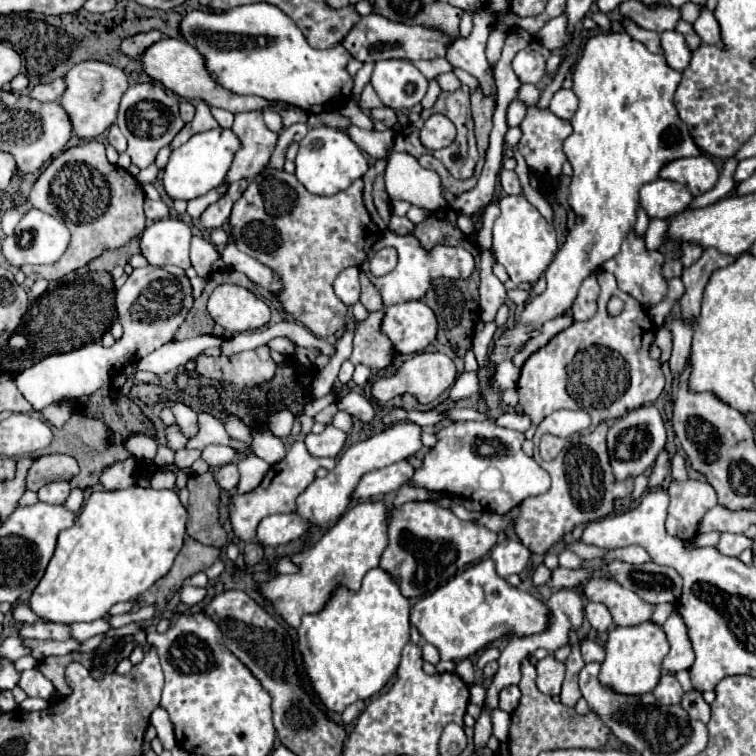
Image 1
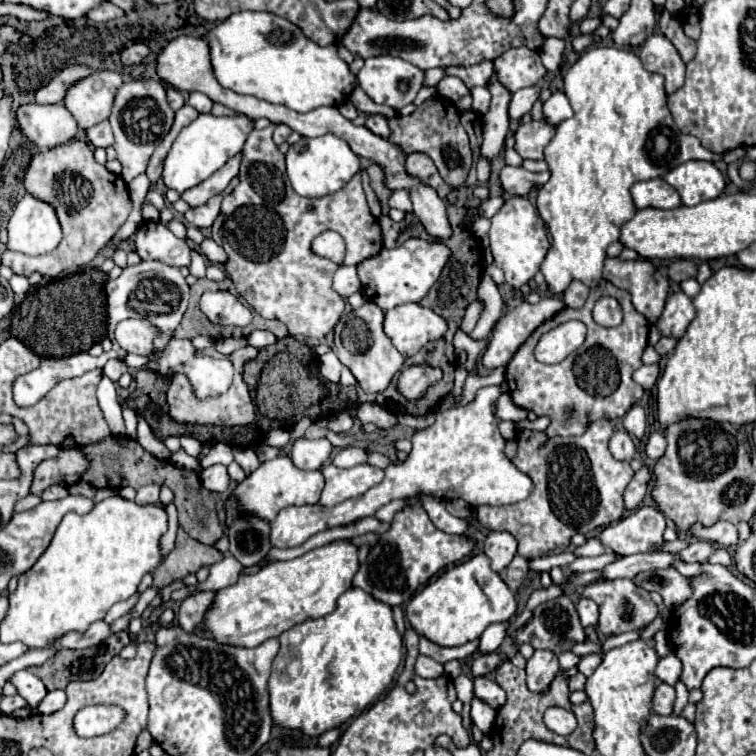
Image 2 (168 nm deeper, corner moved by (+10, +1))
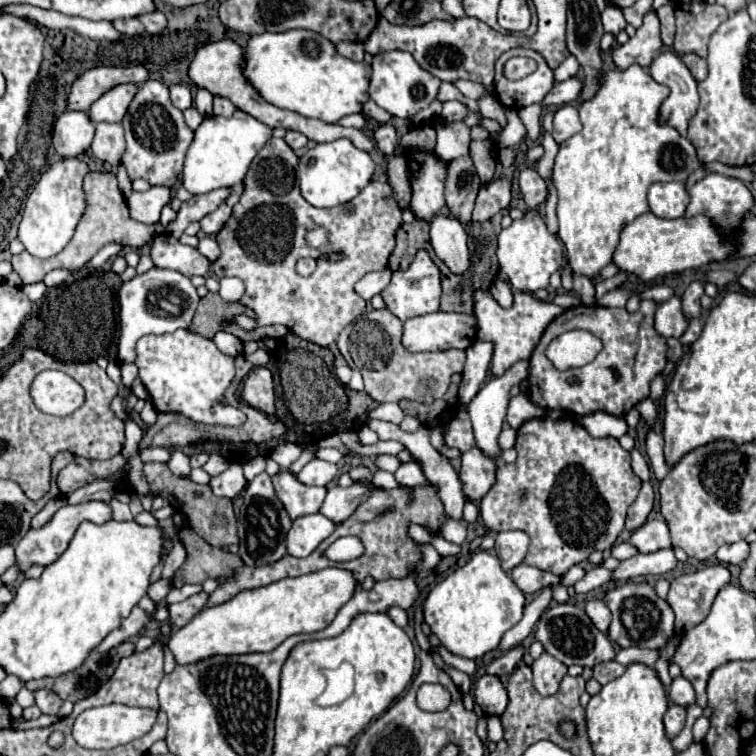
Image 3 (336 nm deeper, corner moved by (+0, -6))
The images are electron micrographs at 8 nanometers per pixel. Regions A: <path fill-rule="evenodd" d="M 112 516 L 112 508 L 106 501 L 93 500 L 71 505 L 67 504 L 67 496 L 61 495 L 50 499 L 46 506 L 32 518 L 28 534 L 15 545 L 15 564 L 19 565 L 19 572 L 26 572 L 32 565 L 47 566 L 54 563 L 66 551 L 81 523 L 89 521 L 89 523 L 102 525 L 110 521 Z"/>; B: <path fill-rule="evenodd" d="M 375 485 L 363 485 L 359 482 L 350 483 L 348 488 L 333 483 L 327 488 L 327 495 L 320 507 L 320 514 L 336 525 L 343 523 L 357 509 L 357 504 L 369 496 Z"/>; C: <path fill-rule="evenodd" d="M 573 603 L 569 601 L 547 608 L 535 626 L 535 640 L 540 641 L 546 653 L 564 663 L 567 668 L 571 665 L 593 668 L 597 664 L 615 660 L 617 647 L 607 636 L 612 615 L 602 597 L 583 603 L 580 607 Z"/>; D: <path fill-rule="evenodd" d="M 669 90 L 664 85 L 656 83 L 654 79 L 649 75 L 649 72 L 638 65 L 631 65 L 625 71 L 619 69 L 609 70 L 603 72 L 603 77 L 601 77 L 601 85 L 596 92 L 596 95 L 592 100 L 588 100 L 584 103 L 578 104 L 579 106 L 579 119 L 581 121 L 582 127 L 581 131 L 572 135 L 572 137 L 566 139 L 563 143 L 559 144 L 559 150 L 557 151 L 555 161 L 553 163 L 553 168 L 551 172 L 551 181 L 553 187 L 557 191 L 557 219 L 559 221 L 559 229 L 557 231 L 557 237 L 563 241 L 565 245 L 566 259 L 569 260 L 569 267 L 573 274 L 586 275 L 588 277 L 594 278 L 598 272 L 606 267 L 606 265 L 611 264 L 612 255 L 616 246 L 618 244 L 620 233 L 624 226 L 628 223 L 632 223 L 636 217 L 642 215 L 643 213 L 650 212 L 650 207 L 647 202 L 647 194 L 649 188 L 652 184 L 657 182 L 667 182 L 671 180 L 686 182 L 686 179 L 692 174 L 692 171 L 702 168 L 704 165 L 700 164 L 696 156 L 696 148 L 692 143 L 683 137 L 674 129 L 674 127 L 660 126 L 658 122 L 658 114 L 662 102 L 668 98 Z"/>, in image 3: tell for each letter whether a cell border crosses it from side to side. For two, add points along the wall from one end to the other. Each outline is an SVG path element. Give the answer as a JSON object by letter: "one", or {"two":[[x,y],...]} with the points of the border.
{"A":{"two":[[66,504],[41,527],[31,528]]},"B":"one","C":{"two":[[583,605],[585,613],[591,622],[606,634]]},"D":"one"}

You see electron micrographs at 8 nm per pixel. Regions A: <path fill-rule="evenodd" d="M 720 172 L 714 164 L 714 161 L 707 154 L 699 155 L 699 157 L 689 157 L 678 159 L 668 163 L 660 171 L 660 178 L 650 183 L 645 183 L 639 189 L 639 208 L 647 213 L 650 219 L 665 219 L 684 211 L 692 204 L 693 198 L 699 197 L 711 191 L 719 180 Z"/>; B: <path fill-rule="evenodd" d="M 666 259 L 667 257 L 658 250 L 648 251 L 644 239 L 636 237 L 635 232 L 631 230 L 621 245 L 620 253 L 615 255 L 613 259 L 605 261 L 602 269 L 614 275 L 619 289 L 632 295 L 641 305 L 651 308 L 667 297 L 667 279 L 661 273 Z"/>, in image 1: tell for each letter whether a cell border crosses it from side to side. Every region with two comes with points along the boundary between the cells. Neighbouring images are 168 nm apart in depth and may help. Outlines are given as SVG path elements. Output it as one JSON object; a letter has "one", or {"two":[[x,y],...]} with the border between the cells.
{"A":{"two":[[660,178],[679,182],[693,197]]},"B":"one"}

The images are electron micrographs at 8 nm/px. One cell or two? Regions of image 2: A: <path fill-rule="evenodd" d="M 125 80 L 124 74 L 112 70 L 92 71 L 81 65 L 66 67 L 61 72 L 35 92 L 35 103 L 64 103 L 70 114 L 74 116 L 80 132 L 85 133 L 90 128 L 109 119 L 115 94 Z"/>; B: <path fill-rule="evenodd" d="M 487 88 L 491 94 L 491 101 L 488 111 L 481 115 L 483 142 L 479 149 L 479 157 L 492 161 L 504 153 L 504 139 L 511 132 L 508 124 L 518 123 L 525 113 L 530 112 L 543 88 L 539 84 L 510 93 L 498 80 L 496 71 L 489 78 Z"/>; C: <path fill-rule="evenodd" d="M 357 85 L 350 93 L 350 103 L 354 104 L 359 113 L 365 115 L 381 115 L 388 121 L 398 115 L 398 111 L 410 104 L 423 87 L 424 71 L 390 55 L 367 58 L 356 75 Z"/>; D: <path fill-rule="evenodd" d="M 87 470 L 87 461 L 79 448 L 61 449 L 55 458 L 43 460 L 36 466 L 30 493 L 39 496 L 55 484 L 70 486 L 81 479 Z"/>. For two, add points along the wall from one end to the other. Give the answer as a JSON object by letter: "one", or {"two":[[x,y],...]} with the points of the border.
{"A":{"two":[[92,72],[76,79],[66,89],[62,96],[63,102]]},"B":{"two":[[512,93],[507,105],[507,115],[511,121]]},"C":{"two":[[356,85],[377,103],[390,105],[397,111]]},"D":"one"}

